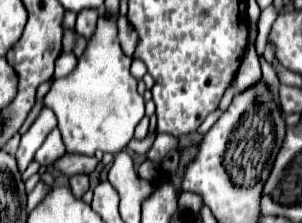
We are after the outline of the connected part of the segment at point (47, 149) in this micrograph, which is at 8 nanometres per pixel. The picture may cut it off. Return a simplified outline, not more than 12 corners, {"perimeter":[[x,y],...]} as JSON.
{"perimeter":[[59,128],[51,130],[35,160],[49,166],[65,154]]}

